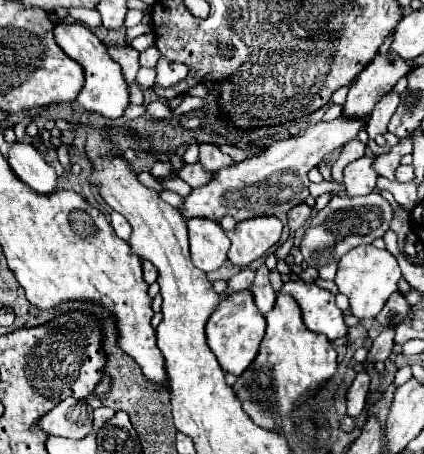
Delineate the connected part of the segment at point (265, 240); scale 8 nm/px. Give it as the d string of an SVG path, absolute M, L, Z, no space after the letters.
M255 217L237 223L233 233L227 233L231 239L229 261L241 267L249 265L281 239L281 231L283 223L277 217Z

